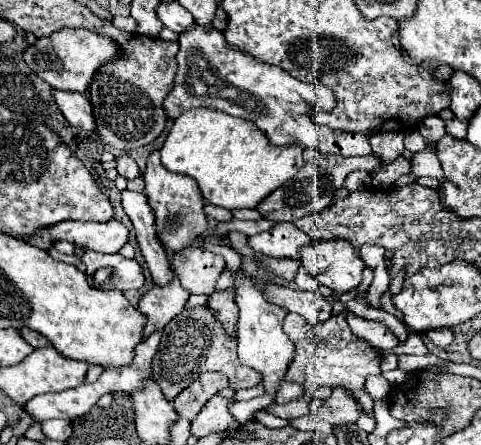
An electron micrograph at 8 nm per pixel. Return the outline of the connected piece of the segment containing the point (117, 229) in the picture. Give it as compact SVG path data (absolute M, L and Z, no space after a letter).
M119 220L109 222L61 222L49 230L41 230L37 236L25 238L25 242L39 248L49 248L55 240L67 240L75 246L85 246L95 252L113 254L129 242L129 230Z

